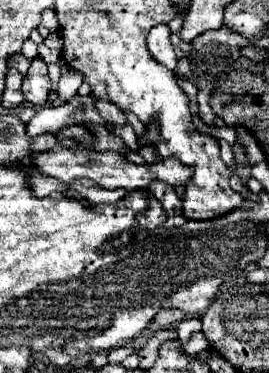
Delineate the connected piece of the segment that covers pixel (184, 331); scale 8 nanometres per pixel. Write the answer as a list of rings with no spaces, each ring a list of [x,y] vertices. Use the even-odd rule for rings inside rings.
[[[184,319],[184,321],[178,323],[176,333],[178,333],[178,339],[180,339],[180,341],[186,341],[186,339],[190,339],[190,335],[192,335],[194,331],[200,331],[200,329],[202,329],[200,319]]]

